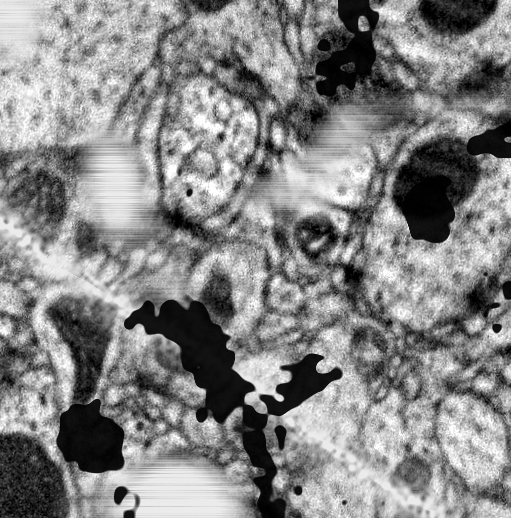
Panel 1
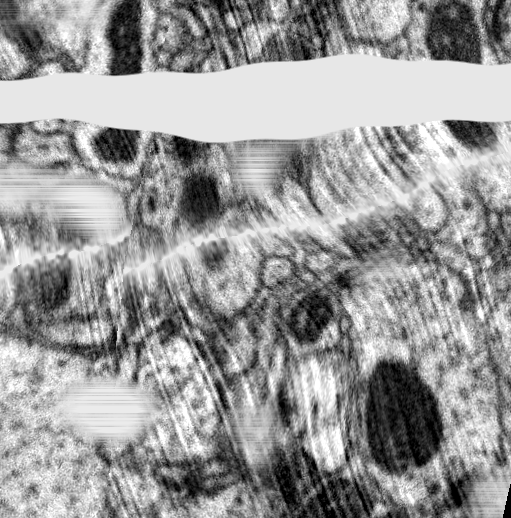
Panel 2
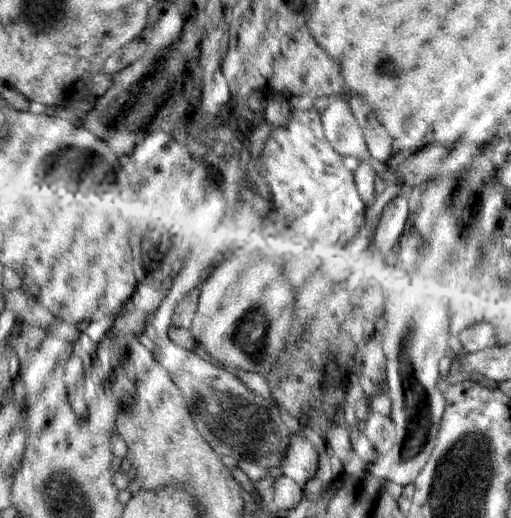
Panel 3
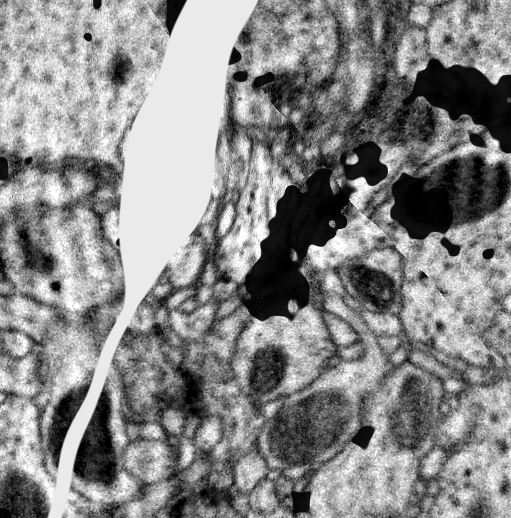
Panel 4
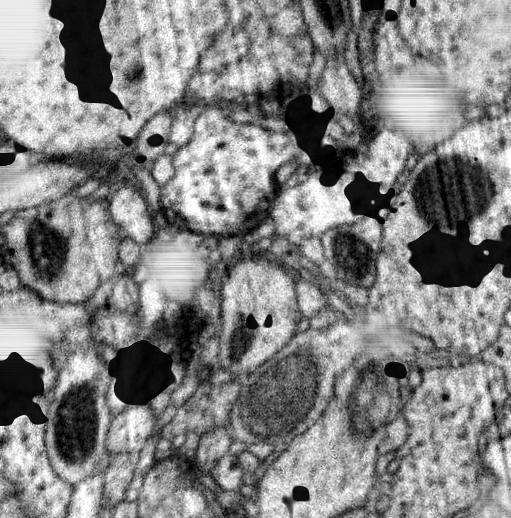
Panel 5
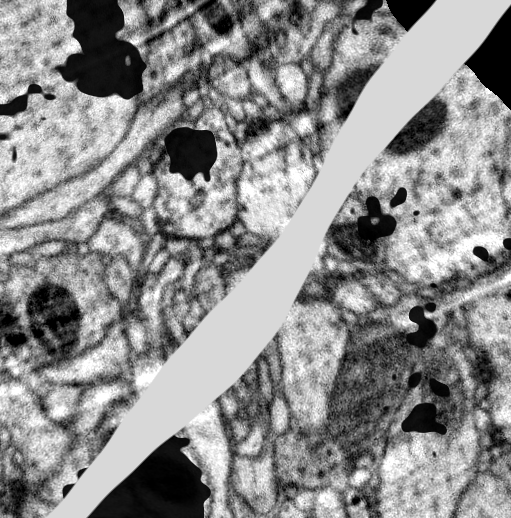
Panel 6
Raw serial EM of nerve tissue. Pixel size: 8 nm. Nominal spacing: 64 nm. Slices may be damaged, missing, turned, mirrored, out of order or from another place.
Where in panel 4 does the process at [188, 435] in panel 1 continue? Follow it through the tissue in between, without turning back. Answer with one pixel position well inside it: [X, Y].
[251, 470]

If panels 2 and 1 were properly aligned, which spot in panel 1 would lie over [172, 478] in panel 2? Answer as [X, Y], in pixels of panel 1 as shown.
[229, 76]

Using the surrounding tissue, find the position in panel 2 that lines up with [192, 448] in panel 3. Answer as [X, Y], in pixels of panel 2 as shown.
[331, 145]

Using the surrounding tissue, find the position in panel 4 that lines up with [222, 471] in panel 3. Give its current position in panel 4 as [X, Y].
[320, 479]

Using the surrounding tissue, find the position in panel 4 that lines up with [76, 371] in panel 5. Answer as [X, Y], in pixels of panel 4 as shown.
[73, 380]

